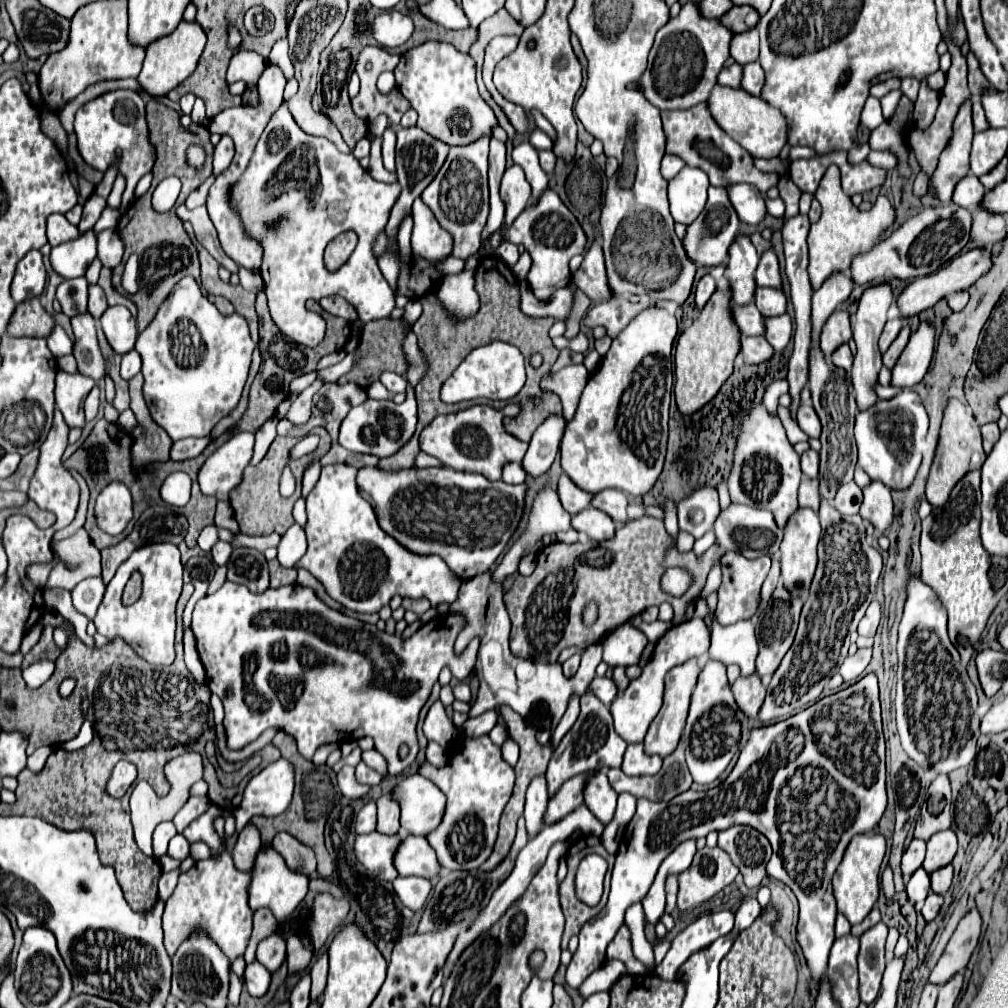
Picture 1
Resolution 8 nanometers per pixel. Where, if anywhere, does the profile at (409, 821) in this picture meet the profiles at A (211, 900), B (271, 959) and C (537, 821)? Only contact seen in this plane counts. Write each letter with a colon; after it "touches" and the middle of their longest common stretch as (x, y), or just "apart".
A: apart
B: apart
C: apart

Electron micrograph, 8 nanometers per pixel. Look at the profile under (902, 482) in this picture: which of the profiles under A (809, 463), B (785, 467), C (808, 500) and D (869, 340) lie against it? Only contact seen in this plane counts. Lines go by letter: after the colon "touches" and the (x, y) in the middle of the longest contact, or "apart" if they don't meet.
A: apart
B: apart
C: apart
D: touches (869, 407)

